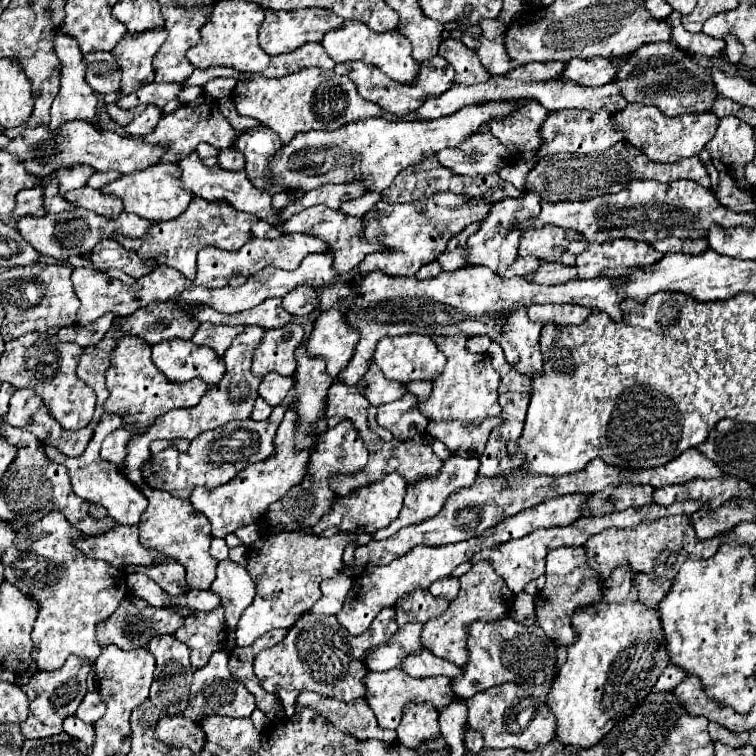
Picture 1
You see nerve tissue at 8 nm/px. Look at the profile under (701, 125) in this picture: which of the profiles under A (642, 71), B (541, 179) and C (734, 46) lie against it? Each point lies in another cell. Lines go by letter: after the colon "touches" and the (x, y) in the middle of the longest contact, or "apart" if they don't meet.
A: touches (668, 115)
B: touches (653, 159)
C: apart

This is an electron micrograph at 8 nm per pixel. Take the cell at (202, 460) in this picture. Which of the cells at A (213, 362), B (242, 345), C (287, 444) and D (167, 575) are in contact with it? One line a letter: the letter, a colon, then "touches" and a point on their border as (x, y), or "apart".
A: apart
B: touches (219, 425)
C: touches (248, 464)
D: apart

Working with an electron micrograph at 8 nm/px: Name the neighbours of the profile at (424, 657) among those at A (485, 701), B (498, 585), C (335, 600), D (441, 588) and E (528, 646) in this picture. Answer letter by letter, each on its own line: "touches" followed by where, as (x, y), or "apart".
A: apart
B: touches (441, 657)
C: apart
D: apart
E: touches (456, 674)

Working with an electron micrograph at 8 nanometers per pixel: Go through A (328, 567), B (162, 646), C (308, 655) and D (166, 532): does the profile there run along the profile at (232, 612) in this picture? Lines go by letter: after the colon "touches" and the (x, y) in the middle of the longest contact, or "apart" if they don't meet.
A: touches (252, 600)
B: apart
C: apart
D: touches (215, 575)

